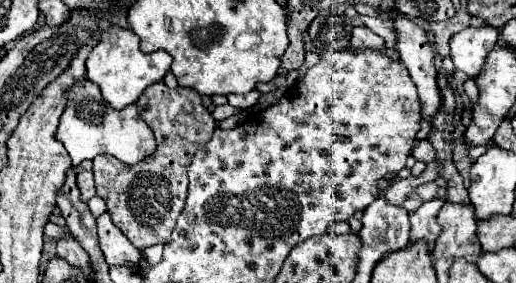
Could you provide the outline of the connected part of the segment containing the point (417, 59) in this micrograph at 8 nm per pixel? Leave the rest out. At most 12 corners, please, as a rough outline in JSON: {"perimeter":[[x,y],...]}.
{"perimeter":[[393,22],[397,52],[421,100],[423,118],[441,106],[433,48],[423,28]]}

